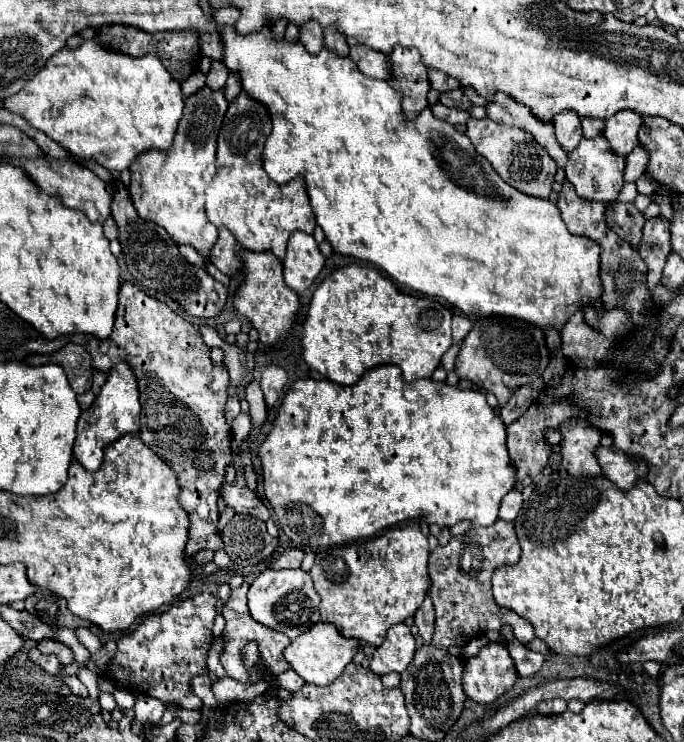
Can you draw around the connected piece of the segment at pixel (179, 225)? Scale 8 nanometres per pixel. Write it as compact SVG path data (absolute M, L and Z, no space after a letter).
M202 87L200 91L196 91L194 95L190 95L186 99L186 113L180 119L178 125L178 133L174 137L174 145L168 151L156 151L150 149L146 153L142 153L134 165L130 165L130 173L132 173L132 181L128 187L128 193L132 197L134 209L138 211L138 215L144 221L152 221L160 227L166 229L166 233L172 237L172 241L176 241L178 245L186 243L196 247L200 253L208 255L210 247L214 245L216 237L218 237L218 229L208 221L204 212L206 190L216 175L216 137L224 119L224 113L228 109L228 101L224 95L224 89L210 89L210 87Z

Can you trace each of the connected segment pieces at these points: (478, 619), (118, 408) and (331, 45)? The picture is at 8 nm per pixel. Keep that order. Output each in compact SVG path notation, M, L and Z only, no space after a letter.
M498 519L490 527L480 527L466 533L462 539L452 537L446 545L438 545L430 553L430 597L436 609L436 631L432 645L452 647L466 645L474 635L480 635L490 629L500 629L502 625L512 625L516 639L526 645L536 639L534 627L526 619L518 617L512 609L496 605L492 597L490 577L496 567L516 563L520 557L520 545L510 521Z
M118 363L112 373L108 375L108 381L104 383L100 395L96 397L96 401L92 403L90 409L86 409L80 419L78 419L78 437L76 437L76 445L74 445L74 457L88 469L88 471L96 471L102 463L102 449L126 435L138 433L138 425L140 425L140 391L138 391L138 381L134 371L130 369L128 363Z
M324 29L324 47L336 51L340 57L348 53L346 37L342 37L342 33L338 33L336 29Z

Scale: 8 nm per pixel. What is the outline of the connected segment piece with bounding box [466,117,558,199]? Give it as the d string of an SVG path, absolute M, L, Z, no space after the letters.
M470 117L466 125L468 125L466 135L470 137L476 151L492 163L496 173L508 185L512 185L514 189L520 189L526 195L534 195L534 197L544 197L546 199L550 195L554 175L556 175L558 167L556 167L554 159L548 157L546 149L536 143L532 133L528 133L520 127L508 127L504 123L496 123L488 117L484 117L484 119Z

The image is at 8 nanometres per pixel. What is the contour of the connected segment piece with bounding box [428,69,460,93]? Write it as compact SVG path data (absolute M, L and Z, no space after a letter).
M428 69L428 75L430 75L430 85L436 89L436 91L450 91L450 89L460 89L460 83L458 81L450 81L448 77L446 77L446 73L438 73L436 69L432 71L432 69Z

